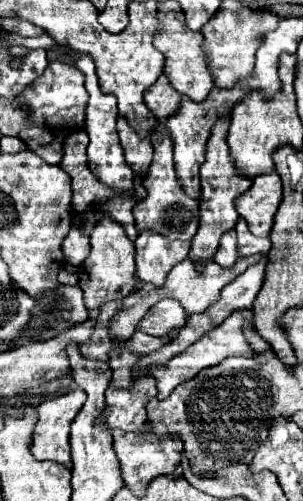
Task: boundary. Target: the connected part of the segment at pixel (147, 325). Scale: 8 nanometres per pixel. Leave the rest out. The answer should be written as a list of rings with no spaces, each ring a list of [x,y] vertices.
[[[163,299],[157,305],[153,305],[153,309],[149,309],[149,313],[137,323],[137,329],[149,333],[149,335],[167,335],[169,331],[181,327],[187,319],[187,313],[183,311],[183,307],[173,301],[173,299]]]

